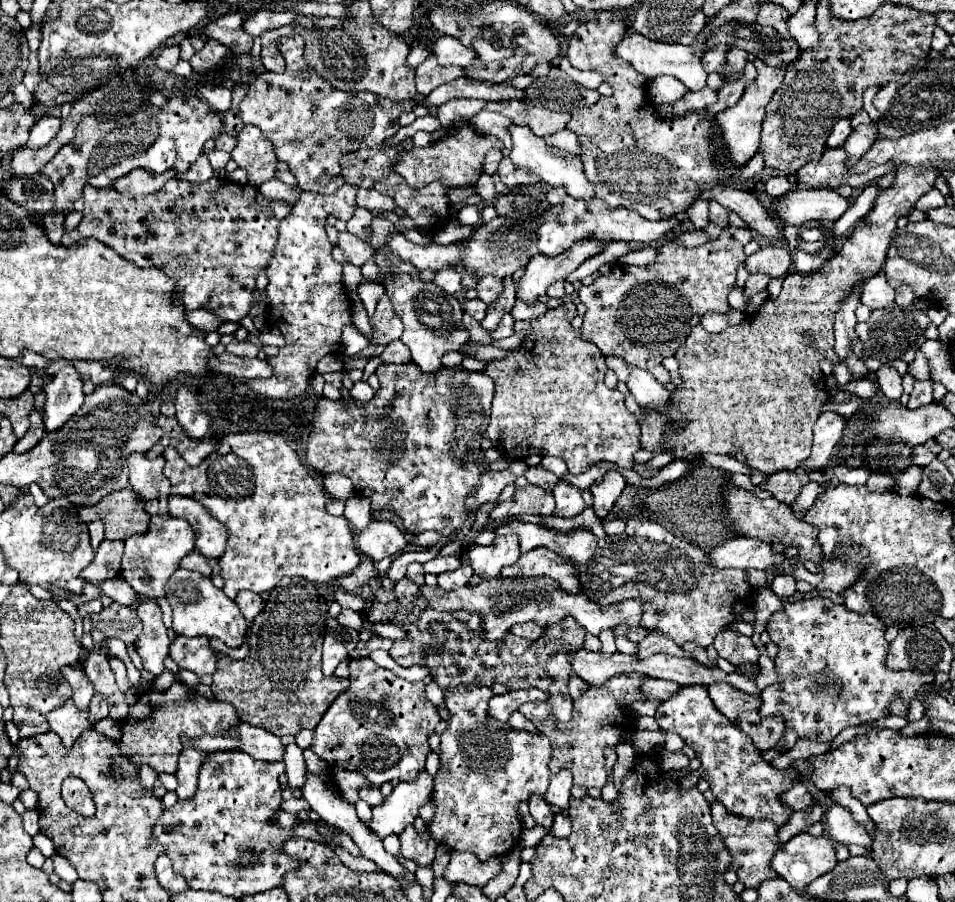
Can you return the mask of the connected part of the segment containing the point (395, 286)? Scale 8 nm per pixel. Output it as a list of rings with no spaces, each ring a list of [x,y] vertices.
[[[376,253],[374,261],[380,267],[380,275],[376,281],[386,287],[386,293],[404,323],[404,333],[400,339],[404,345],[408,345],[412,361],[426,375],[440,371],[442,355],[448,351],[460,351],[460,347],[468,341],[468,331],[460,329],[460,321],[464,315],[460,301],[454,295],[442,291],[432,281],[422,281],[418,277],[418,269],[408,265],[406,261],[400,261],[398,257],[380,257],[380,253]]]

